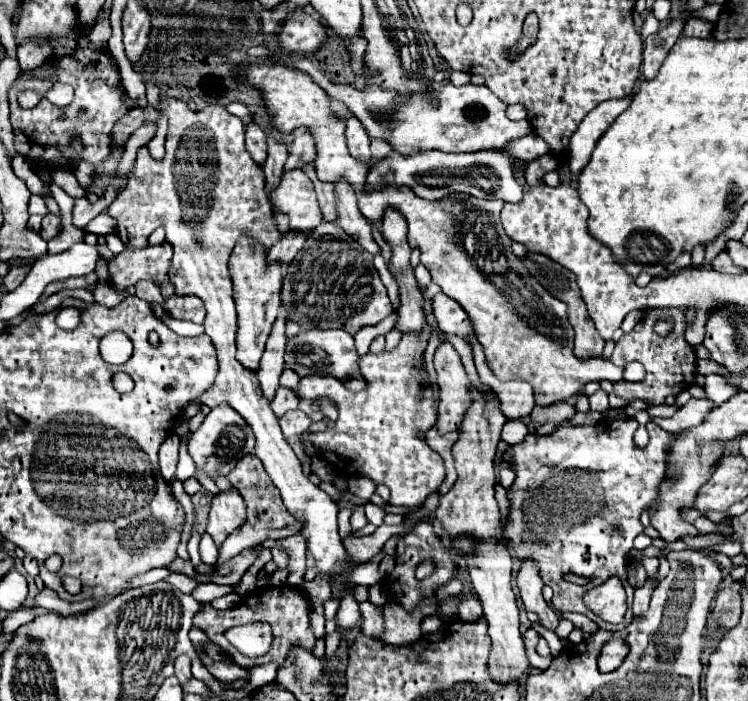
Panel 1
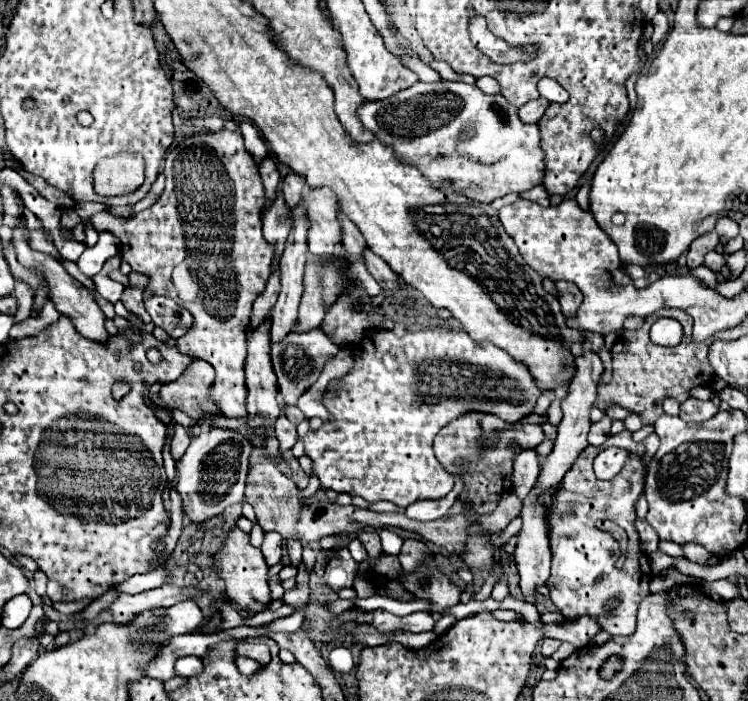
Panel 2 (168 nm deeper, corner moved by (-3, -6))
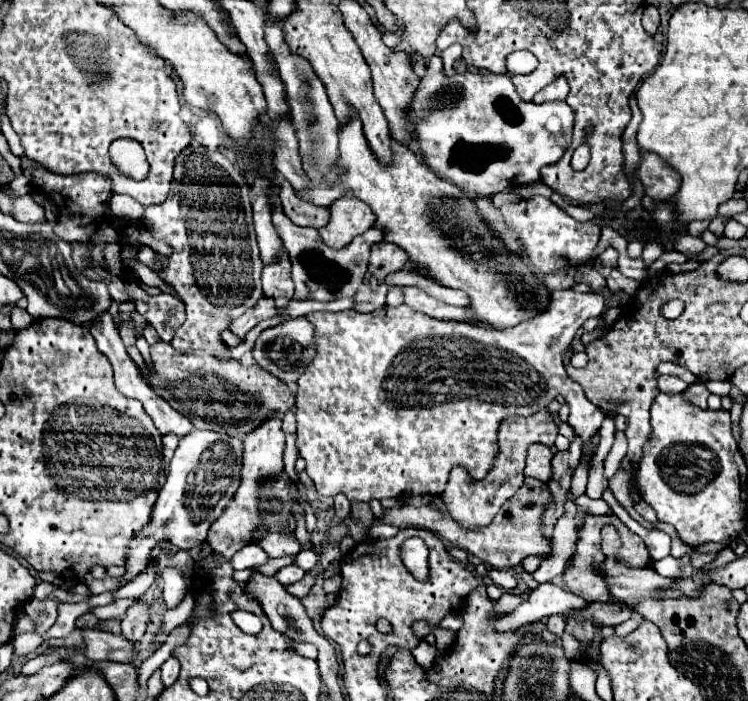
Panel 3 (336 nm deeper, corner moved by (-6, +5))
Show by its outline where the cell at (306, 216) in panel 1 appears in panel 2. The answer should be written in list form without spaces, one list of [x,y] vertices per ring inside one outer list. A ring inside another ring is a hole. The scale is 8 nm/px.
[[[321,187],[321,189],[311,189],[303,199],[301,199],[301,205],[307,207],[309,211],[309,219],[311,219],[311,229],[309,229],[309,251],[313,255],[319,255],[319,257],[327,257],[327,255],[333,255],[335,253],[335,247],[341,243],[341,223],[339,223],[339,197],[327,189],[327,187]]]

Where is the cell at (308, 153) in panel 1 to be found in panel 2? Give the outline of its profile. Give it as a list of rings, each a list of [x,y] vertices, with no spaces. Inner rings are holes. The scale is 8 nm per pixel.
[[[289,173],[285,179],[283,179],[283,197],[285,197],[285,205],[287,209],[295,209],[299,199],[301,199],[301,193],[305,191],[305,181],[303,179],[297,179],[293,173]]]

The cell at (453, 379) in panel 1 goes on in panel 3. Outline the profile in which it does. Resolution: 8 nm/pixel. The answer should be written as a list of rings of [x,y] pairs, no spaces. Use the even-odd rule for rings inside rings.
[[[540,410],[532,416],[510,416],[500,424],[498,432],[498,452],[496,452],[496,464],[492,466],[492,472],[488,472],[482,480],[474,480],[466,468],[452,468],[448,486],[442,494],[444,504],[448,506],[452,518],[460,522],[464,528],[482,528],[492,522],[500,506],[520,488],[524,482],[524,462],[526,462],[526,448],[534,442],[550,444],[554,446],[554,438],[558,434],[558,426],[550,418],[548,410]]]

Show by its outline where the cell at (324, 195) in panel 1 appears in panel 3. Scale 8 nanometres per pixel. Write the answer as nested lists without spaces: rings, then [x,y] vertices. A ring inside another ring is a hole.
[[[380,242],[380,244],[374,244],[370,250],[372,250],[372,254],[370,254],[370,266],[368,266],[368,270],[378,280],[378,284],[382,284],[384,278],[390,272],[402,270],[406,266],[408,256],[396,244]]]

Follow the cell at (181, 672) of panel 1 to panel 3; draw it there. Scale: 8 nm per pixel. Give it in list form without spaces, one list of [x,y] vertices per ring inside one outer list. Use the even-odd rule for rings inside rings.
[[[84,628],[84,656],[92,662],[132,662],[140,642],[124,640],[122,634],[110,634],[94,628]]]

